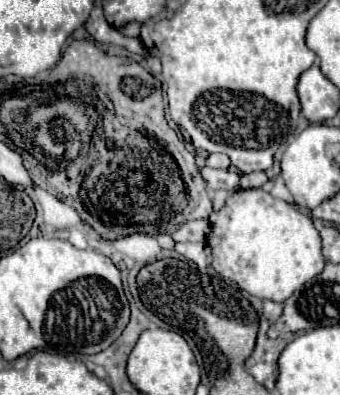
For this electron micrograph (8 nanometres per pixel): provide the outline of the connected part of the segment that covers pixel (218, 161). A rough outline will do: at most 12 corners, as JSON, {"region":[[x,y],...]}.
{"region":[[209,154],[205,164],[209,168],[229,168],[227,154]]}

